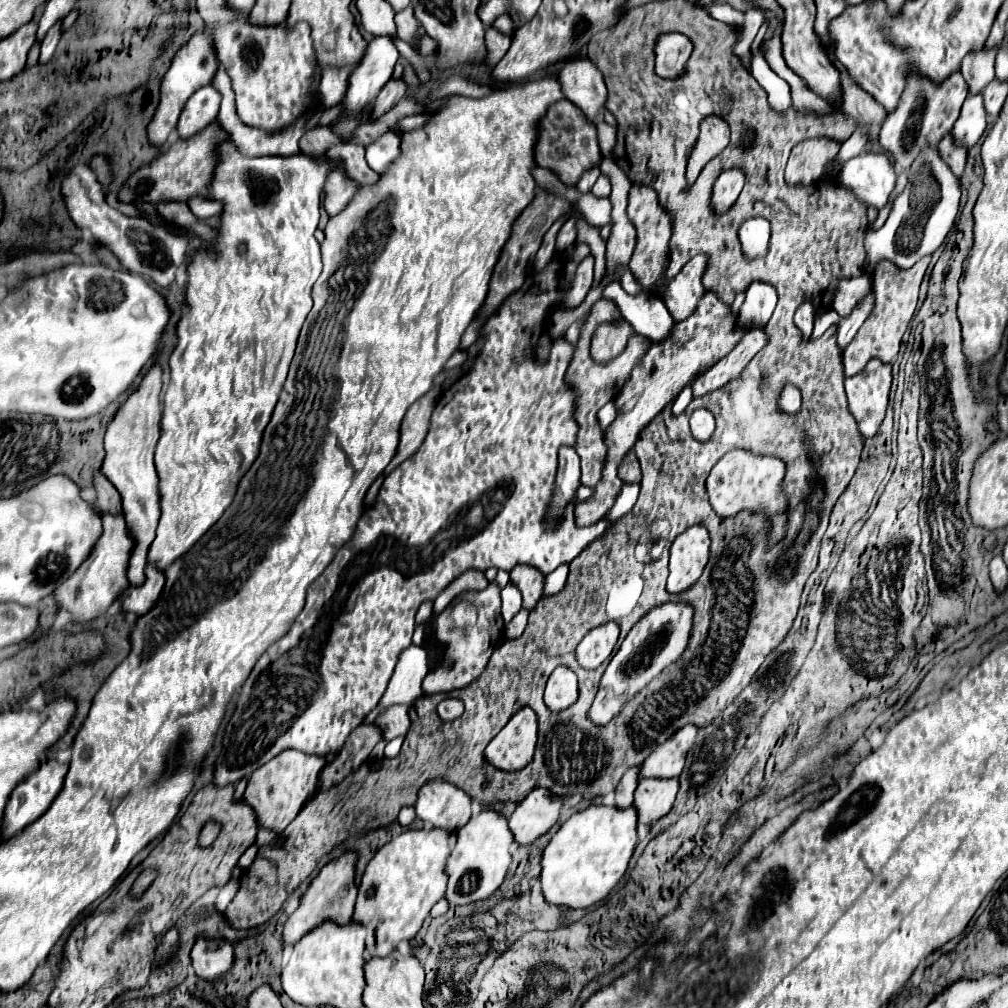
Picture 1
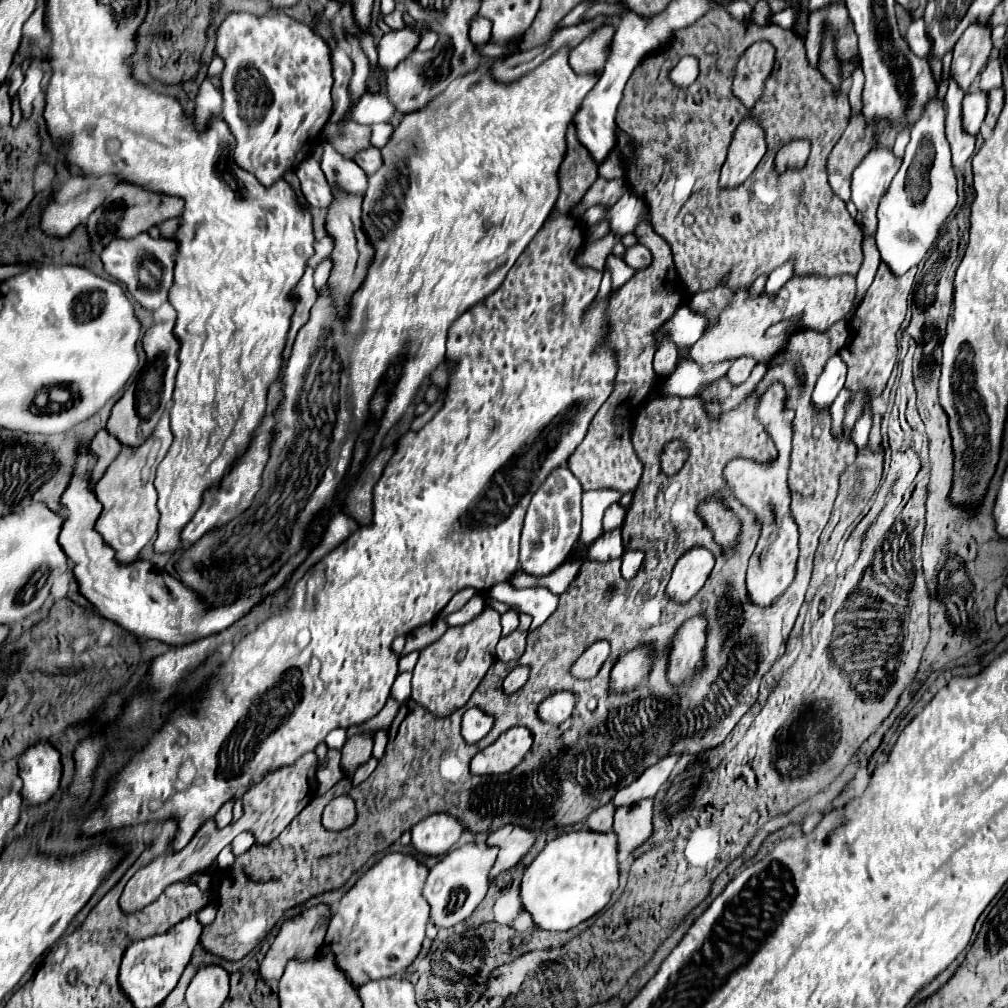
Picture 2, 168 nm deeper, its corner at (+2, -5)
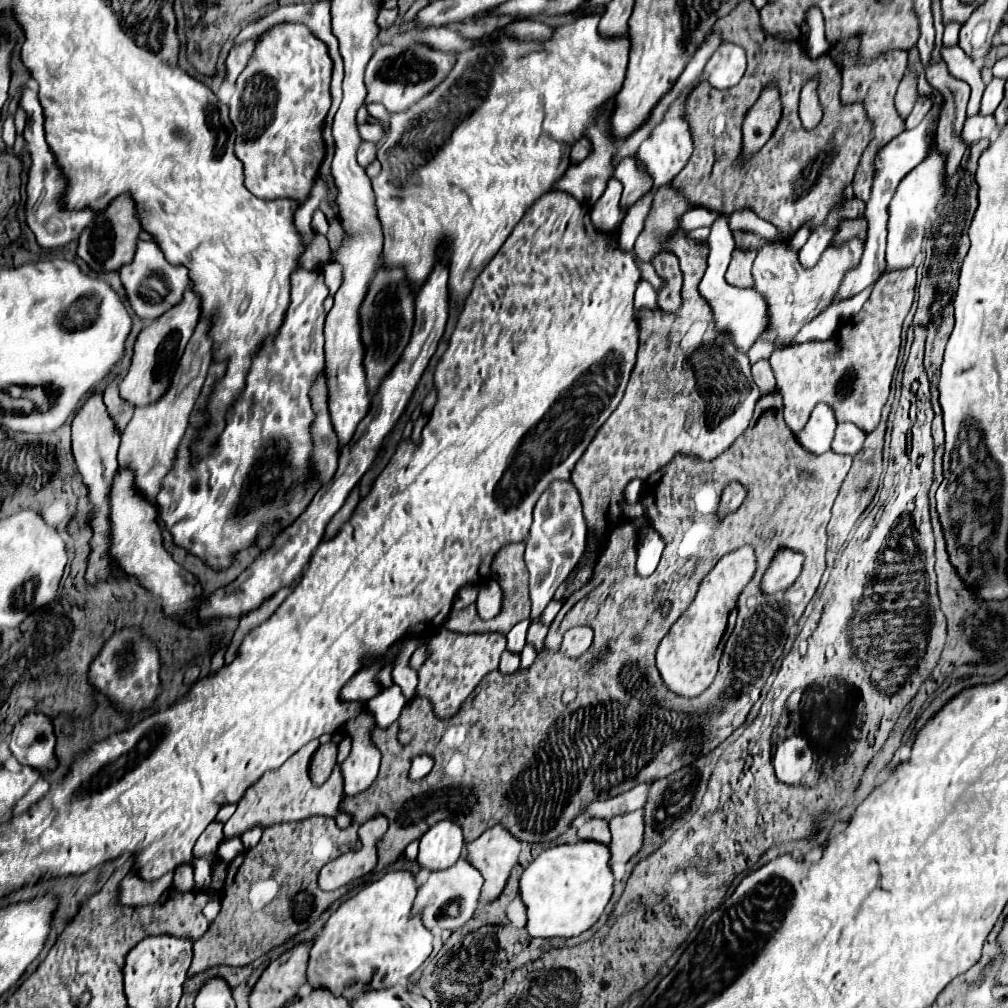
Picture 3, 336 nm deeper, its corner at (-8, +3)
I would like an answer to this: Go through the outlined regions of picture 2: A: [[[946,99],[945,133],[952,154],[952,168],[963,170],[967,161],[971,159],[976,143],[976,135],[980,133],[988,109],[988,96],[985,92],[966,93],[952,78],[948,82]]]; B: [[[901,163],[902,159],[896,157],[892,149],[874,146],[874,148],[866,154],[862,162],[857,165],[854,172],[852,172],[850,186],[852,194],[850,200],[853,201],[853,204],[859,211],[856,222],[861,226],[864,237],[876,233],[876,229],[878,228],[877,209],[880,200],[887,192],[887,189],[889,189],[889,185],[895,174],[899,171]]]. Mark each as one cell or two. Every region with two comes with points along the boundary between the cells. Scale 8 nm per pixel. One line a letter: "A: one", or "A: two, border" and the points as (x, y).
A: two, border (965, 92), (961, 100), (961, 124), (966, 131), (974, 136)
B: one

